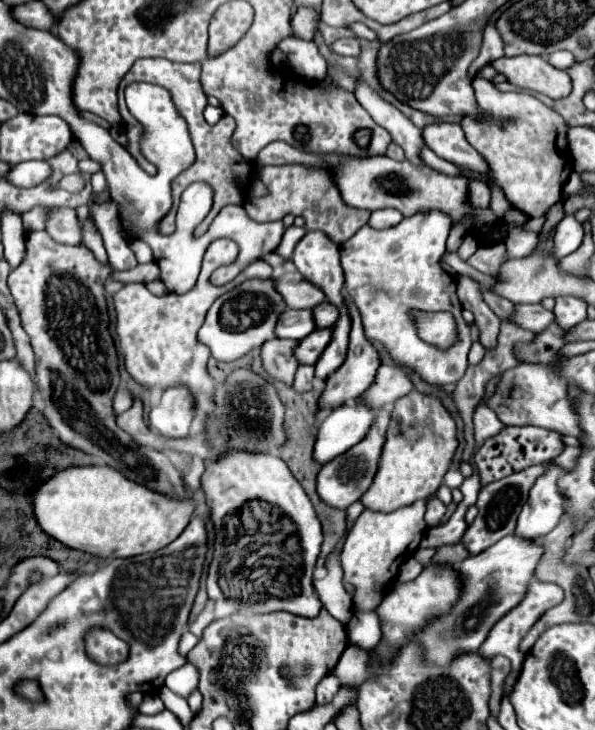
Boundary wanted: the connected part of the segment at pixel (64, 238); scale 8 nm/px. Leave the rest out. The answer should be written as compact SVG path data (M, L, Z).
M55 208L47 220L49 236L61 244L79 246L83 242L83 230L79 228L79 218L73 208Z

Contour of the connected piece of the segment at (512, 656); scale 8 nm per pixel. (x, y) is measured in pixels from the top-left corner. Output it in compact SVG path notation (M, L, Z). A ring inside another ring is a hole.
M533 580L529 584L529 590L527 590L527 596L523 600L523 604L519 604L517 608L513 608L509 614L505 614L489 632L487 640L483 642L483 646L479 648L479 652L483 654L485 660L493 660L495 656L507 656L513 664L513 670L521 670L521 664L525 660L525 654L519 652L519 642L523 640L523 636L529 632L529 628L553 606L557 606L561 600L563 600L563 588L557 586L557 584L549 584L549 582L539 582L539 580Z

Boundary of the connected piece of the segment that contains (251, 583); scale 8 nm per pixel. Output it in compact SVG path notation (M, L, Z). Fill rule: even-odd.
M227 452L219 462L209 462L209 466L207 466L207 470L205 470L203 478L201 478L201 488L203 488L203 492L205 492L205 498L207 498L207 504L209 504L209 510L211 510L211 518L213 518L213 522L215 522L215 530L217 530L217 538L215 538L215 556L213 556L213 562L211 562L211 568L209 568L209 578L207 578L207 594L209 594L209 598L211 598L211 600L219 600L219 598L241 600L241 602L245 602L245 604L255 606L257 612L277 612L277 610L283 610L283 612L291 612L291 614L295 614L295 616L315 618L315 616L321 612L323 602L319 600L319 596L317 596L317 592L315 592L315 588L313 588L311 576L313 576L315 560L317 560L317 556L319 556L319 548L321 548L321 542L323 542L323 534L321 534L321 524L319 524L319 518L317 518L315 510L313 510L311 500L307 498L307 494L305 494L305 490L301 488L301 484L293 478L293 474L291 474L291 470L287 468L287 464L285 464L281 458L273 456L273 454ZM239 508L243 508L243 510L241 510L239 522L237 522L237 526L235 526L235 524L233 524L231 520L227 520L227 518L231 516L231 512L239 512ZM265 522L269 522L269 526L273 528L273 530L271 530L271 532L275 532L273 536L267 534L269 528L263 530L263 524L265 524ZM235 528L243 528L243 530L251 530L251 532L261 532L261 530L263 530L265 534L247 534L247 532L235 530Z

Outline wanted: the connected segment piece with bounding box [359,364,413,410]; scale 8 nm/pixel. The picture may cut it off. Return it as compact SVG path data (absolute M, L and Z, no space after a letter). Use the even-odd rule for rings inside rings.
M381 366L377 372L377 378L369 392L359 398L371 408L383 408L387 404L393 404L397 398L409 394L413 390L413 382L409 378L409 370L401 366Z

